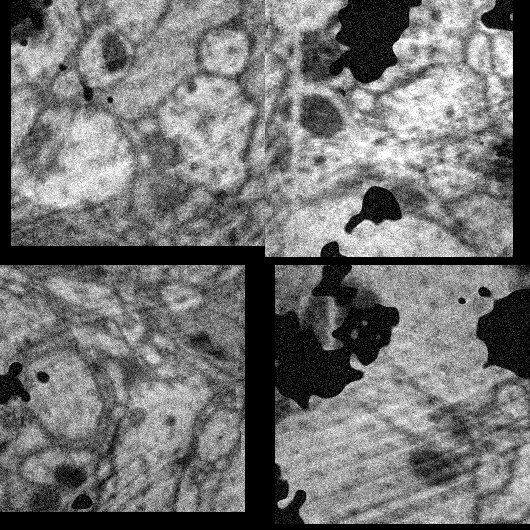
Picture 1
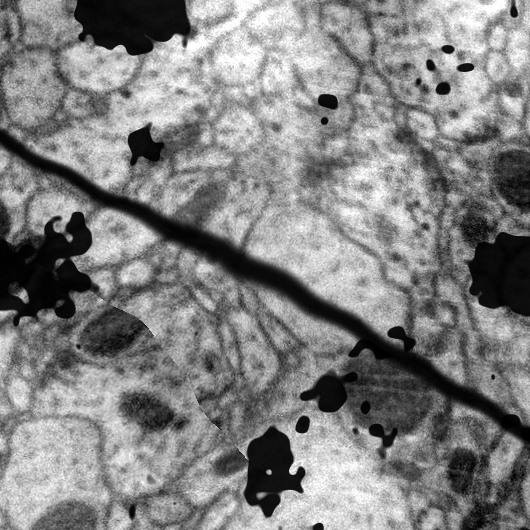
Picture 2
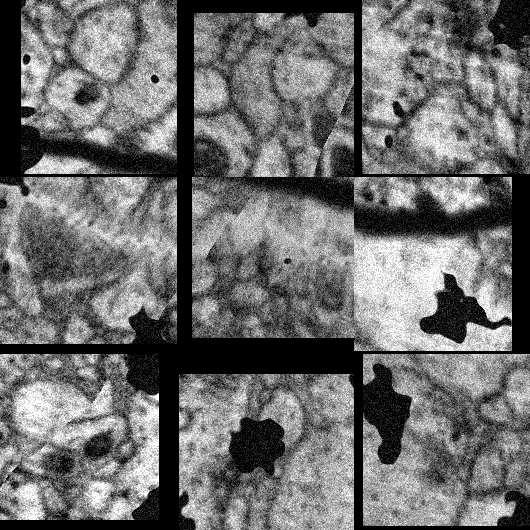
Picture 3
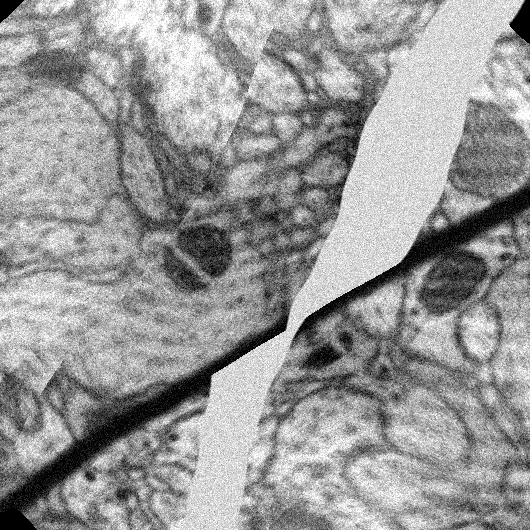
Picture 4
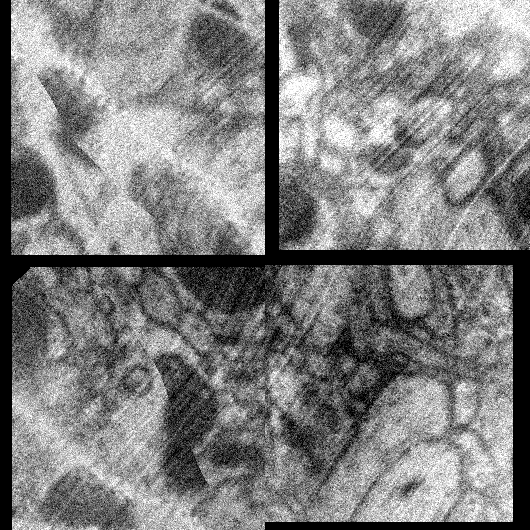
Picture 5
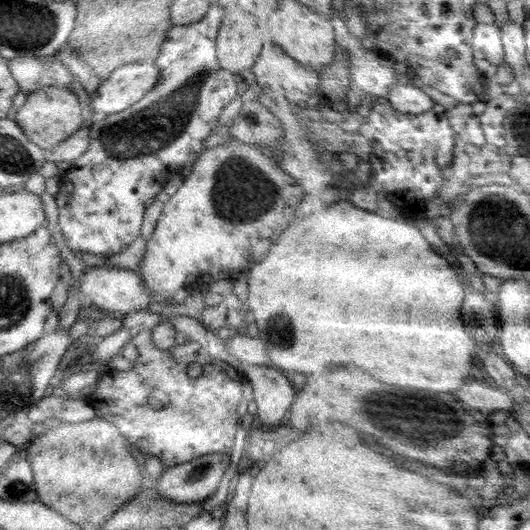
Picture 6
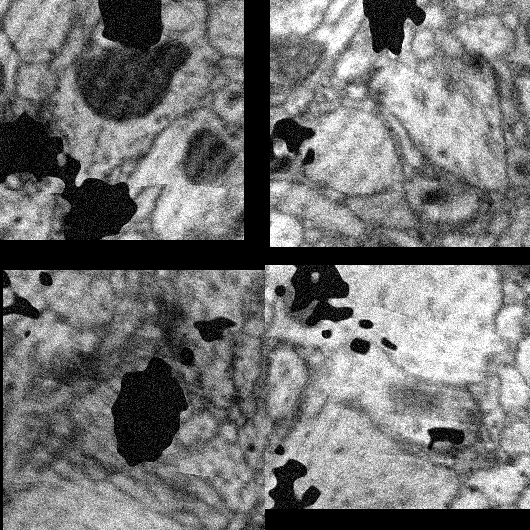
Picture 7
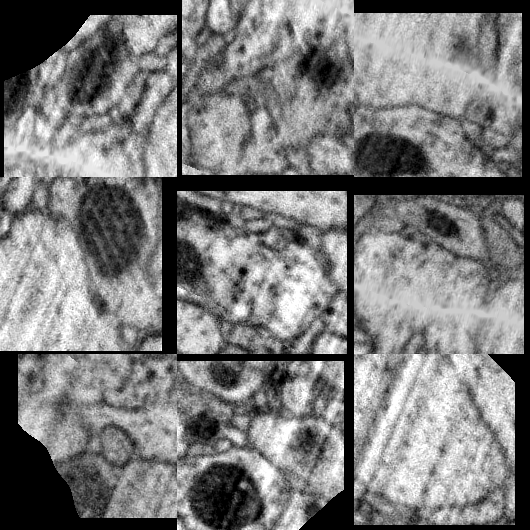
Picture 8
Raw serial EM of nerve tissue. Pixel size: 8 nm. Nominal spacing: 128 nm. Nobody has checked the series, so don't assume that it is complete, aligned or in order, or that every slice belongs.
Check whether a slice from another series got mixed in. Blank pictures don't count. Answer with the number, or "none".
5

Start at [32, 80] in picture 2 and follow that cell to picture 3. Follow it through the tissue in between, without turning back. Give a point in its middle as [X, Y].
[103, 45]

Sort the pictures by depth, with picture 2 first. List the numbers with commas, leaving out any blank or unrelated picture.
2, 8, 6, 7, 4, 3, 1

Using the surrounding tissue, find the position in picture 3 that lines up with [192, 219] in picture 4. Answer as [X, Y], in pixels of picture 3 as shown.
[313, 312]

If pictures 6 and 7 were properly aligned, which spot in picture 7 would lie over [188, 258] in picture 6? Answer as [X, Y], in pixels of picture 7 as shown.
[181, 225]

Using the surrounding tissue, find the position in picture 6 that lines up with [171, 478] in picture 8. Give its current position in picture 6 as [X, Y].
[131, 60]

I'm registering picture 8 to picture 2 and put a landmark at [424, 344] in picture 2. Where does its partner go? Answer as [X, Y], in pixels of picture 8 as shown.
[1, 231]

